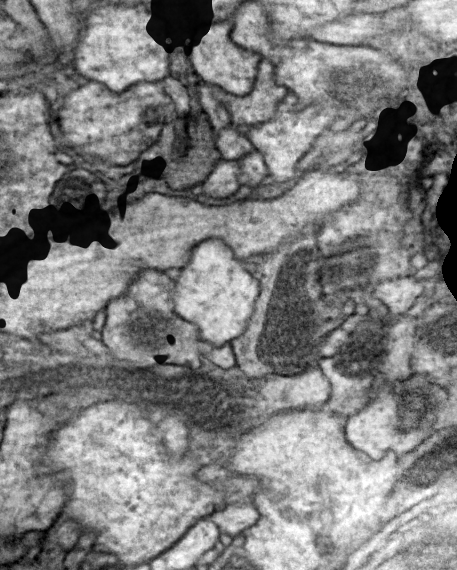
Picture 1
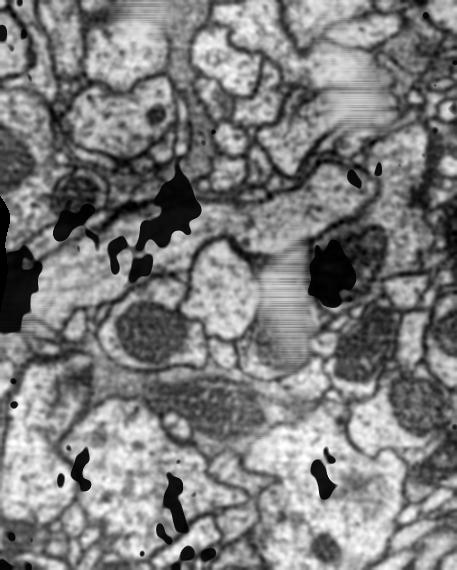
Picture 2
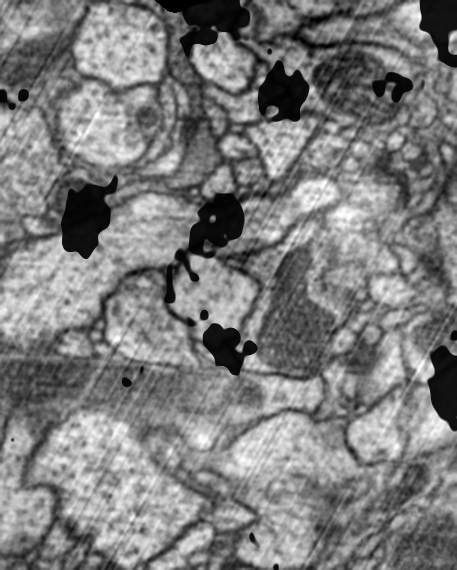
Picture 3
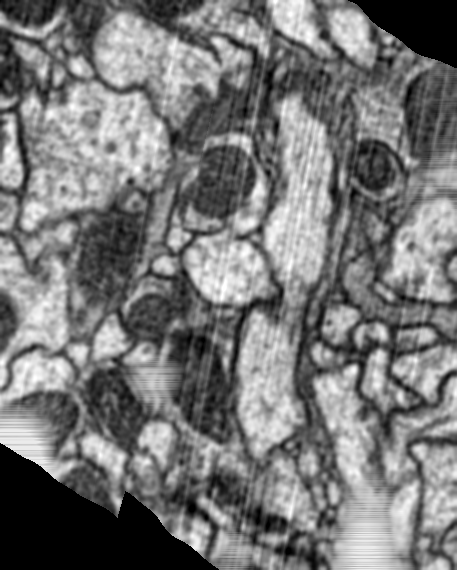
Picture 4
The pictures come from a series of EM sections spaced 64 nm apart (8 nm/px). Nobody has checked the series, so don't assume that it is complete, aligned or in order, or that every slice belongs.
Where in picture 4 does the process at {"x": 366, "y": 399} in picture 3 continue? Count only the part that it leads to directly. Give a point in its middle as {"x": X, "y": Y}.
{"x": 108, "y": 457}

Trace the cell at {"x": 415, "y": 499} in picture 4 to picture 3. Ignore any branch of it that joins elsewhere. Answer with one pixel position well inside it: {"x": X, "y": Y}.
{"x": 330, "y": 31}

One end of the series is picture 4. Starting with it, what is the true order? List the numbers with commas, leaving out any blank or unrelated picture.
4, 2, 1, 3

